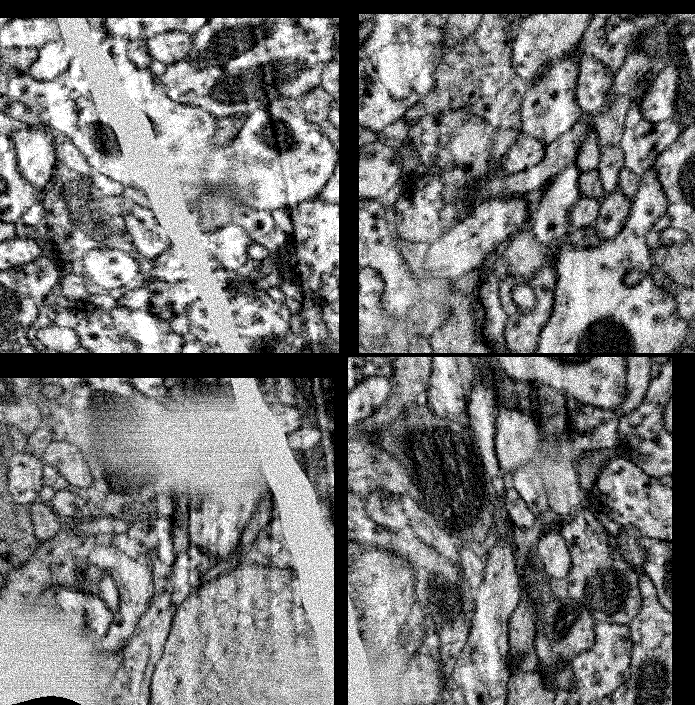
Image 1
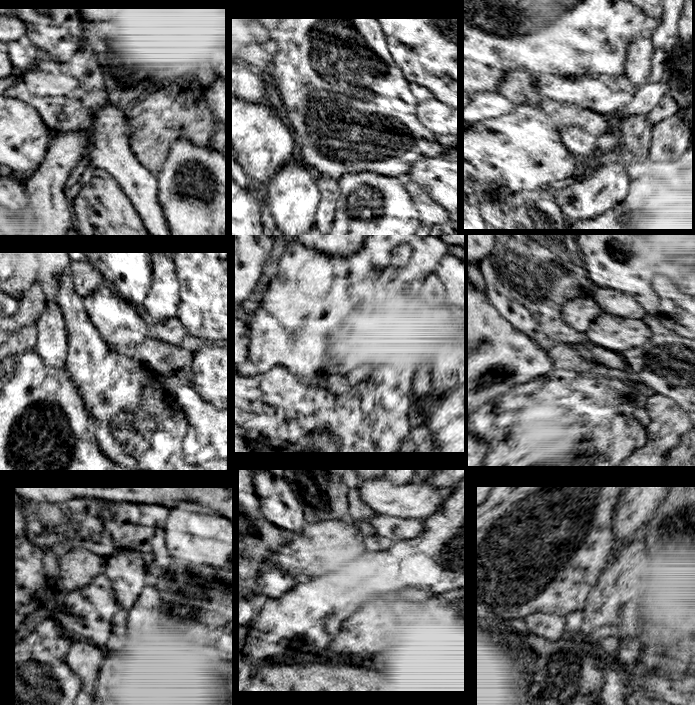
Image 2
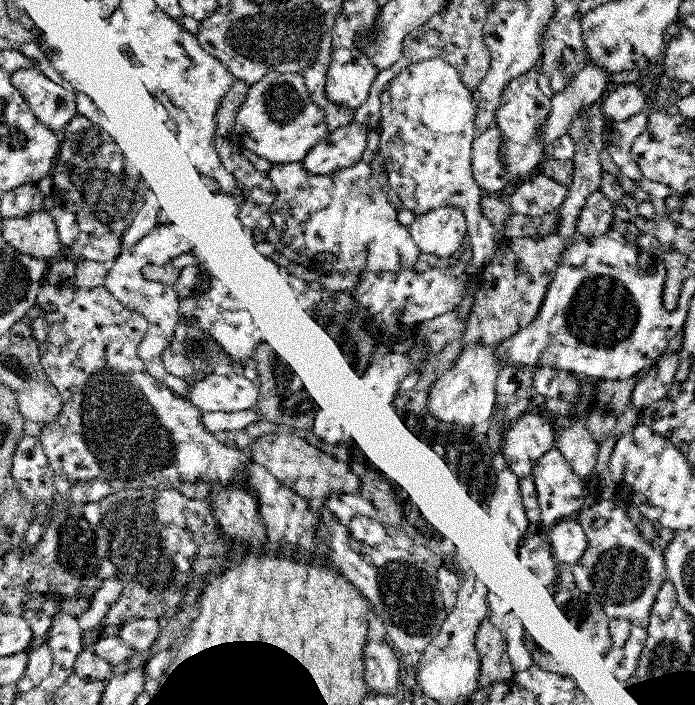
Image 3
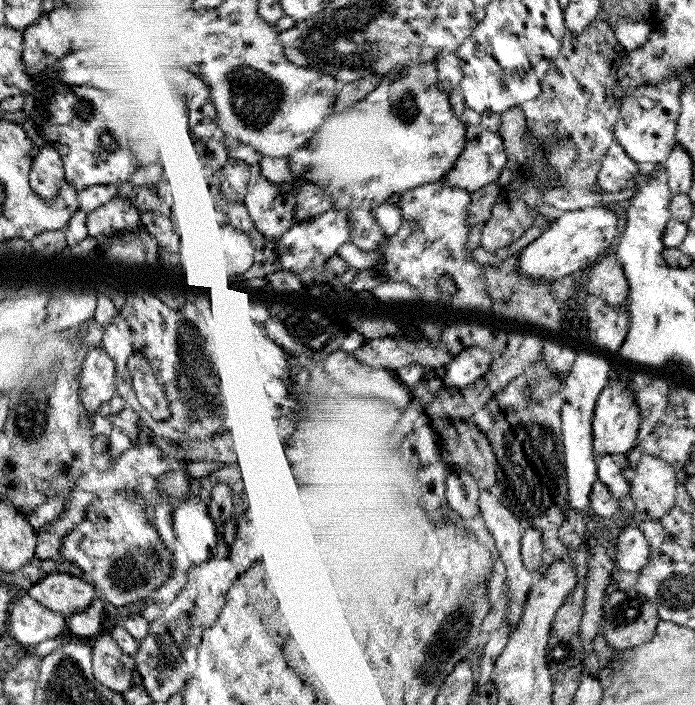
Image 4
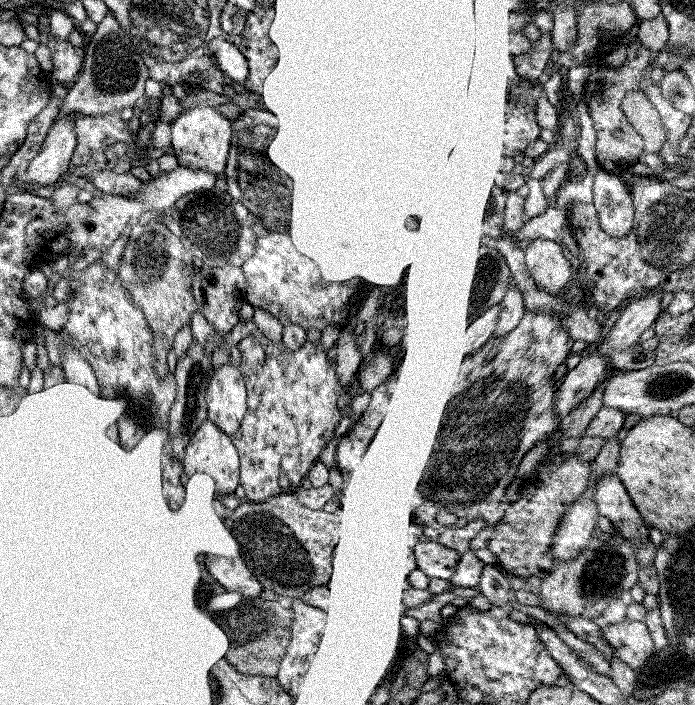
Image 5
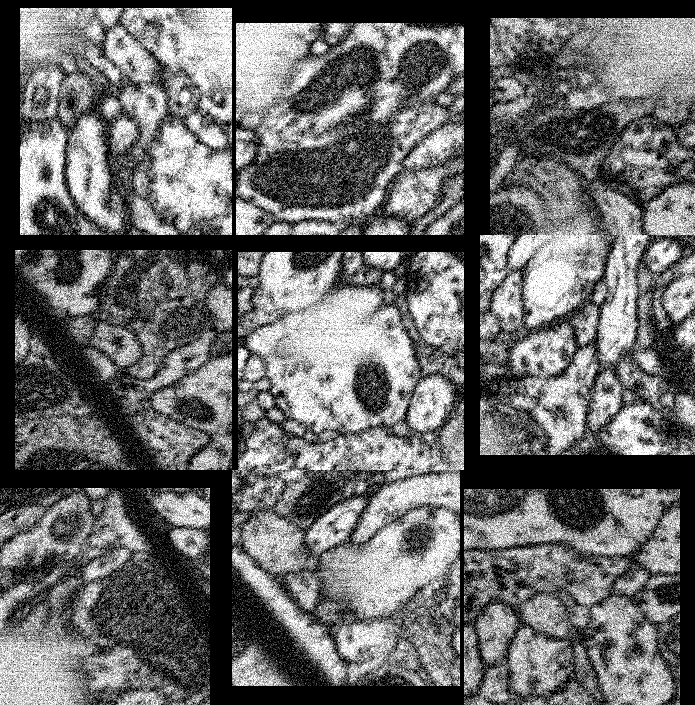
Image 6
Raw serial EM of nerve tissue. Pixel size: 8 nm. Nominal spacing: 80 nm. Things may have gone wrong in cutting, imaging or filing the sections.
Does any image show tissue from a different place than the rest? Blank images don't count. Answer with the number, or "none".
5

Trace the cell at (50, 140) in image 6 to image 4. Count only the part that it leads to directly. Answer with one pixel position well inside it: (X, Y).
(89, 128)

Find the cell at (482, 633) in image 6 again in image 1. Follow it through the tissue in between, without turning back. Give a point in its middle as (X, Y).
(517, 433)

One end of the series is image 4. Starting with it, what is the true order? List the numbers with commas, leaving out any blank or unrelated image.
4, 1, 3, 2, 6

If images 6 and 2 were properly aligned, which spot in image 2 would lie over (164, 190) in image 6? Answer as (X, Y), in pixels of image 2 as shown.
(529, 167)

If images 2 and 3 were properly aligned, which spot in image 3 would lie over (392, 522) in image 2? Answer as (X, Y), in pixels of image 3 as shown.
(215, 417)

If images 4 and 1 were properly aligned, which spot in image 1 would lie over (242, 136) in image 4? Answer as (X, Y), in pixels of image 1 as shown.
(105, 175)

